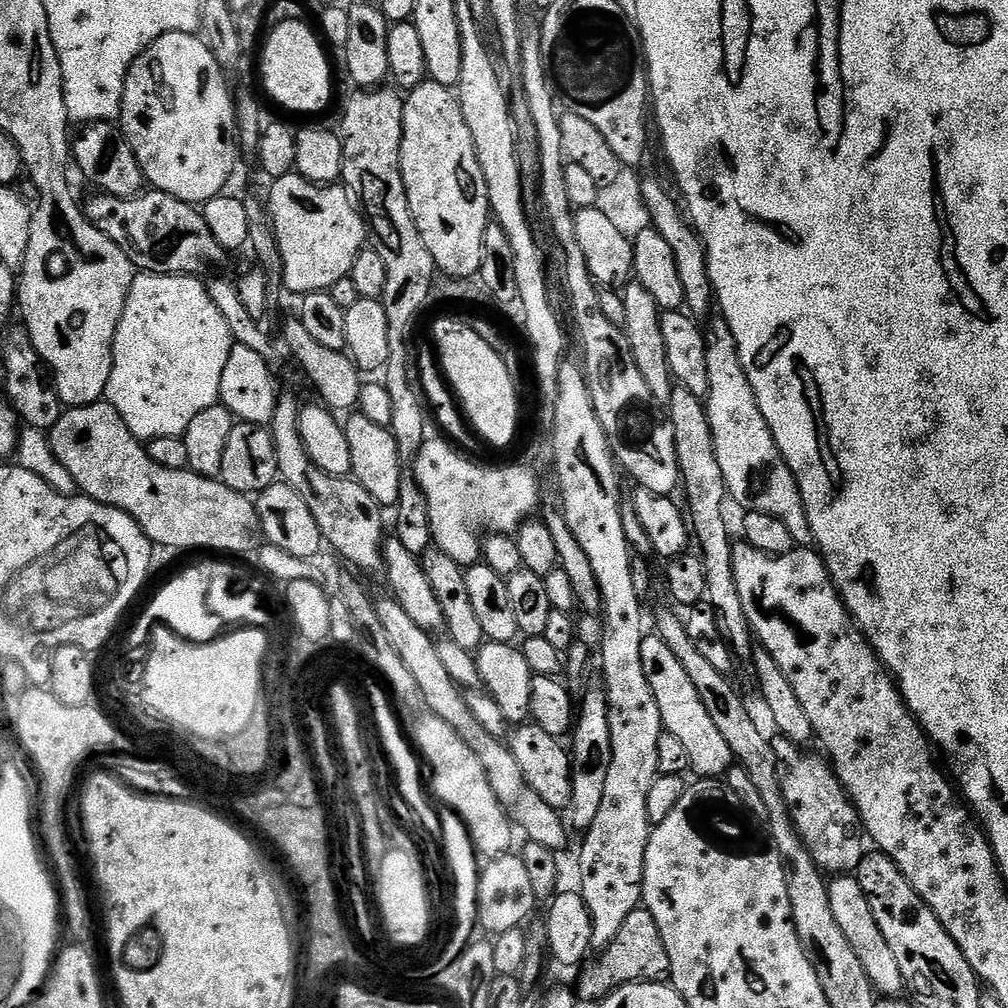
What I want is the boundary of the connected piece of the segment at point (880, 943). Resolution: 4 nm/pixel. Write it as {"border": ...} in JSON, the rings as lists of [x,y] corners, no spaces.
{"border":[[[841,874],[828,880],[830,894],[830,910],[834,910],[834,918],[838,922],[842,934],[846,934],[854,954],[858,954],[858,962],[862,962],[862,970],[870,978],[872,987],[884,998],[896,998],[905,991],[902,970],[898,970],[898,962],[882,938],[882,930],[878,930],[878,922],[874,919],[874,910],[870,910],[870,902],[866,902],[866,894],[862,886],[858,886],[855,875]]]}

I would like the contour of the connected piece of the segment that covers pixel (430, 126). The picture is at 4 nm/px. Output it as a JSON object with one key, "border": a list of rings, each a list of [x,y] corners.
{"border":[[[427,79],[413,92],[407,93],[402,118],[400,169],[402,182],[406,186],[408,205],[418,226],[418,234],[422,234],[422,242],[426,250],[430,250],[437,269],[445,277],[475,277],[482,262],[482,240],[490,223],[490,209],[486,178],[482,178],[482,166],[478,166],[478,158],[474,154],[470,129],[466,126],[466,118],[462,118],[460,101],[453,89]]]}

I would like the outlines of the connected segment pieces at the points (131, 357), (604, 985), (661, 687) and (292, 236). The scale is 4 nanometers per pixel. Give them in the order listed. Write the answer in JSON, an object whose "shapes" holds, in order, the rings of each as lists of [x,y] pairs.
{"shapes":[[[[140,272],[132,280],[122,318],[118,322],[118,332],[114,334],[110,370],[112,382],[104,391],[107,403],[118,410],[130,434],[142,442],[154,438],[183,437],[190,422],[194,422],[202,410],[210,410],[210,406],[220,403],[222,370],[226,370],[233,343],[230,326],[226,326],[218,306],[214,306],[203,279]]],[[[635,908],[622,922],[622,930],[618,930],[618,938],[610,942],[608,948],[599,953],[596,961],[585,963],[579,969],[580,981],[574,984],[574,991],[581,1001],[603,1001],[616,988],[627,984],[641,982],[664,982],[670,977],[670,954],[666,954],[666,942],[662,942],[662,934],[658,934],[658,922],[649,914],[647,908]]],[[[645,635],[642,642],[642,670],[646,670],[646,682],[650,682],[654,702],[658,702],[658,714],[662,714],[664,730],[674,734],[674,738],[678,738],[685,748],[689,769],[693,773],[696,771],[700,778],[723,777],[734,764],[730,745],[714,727],[714,721],[710,719],[706,706],[702,706],[702,698],[698,698],[698,690],[694,690],[694,682],[690,682],[682,662],[674,658],[670,646],[666,646],[660,636]]],[[[293,170],[271,181],[272,189],[266,195],[266,207],[276,234],[282,265],[285,266],[284,286],[290,293],[326,292],[342,278],[351,276],[354,258],[366,246],[366,229],[360,209],[347,188],[336,184],[315,184]]]]}

